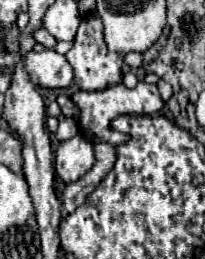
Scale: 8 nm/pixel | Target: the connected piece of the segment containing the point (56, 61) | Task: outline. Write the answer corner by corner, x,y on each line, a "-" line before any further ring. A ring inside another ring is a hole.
42,49
40,53
38,51
32,51
28,55
24,55
24,63
28,67
28,73
32,75
32,83
40,85
40,87
48,87
48,89
58,89
58,87
68,87
72,85
74,81
74,75
72,75
72,67
70,63
66,61
64,55
52,51
52,49

